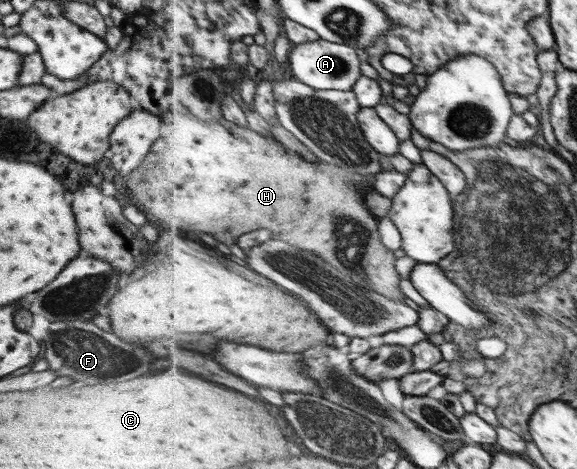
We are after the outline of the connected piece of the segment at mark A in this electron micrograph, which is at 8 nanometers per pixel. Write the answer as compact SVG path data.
M320 39L315 42L296 44L287 56L291 74L297 76L297 81L317 90L353 90L361 76L361 62L357 50L345 44Z

